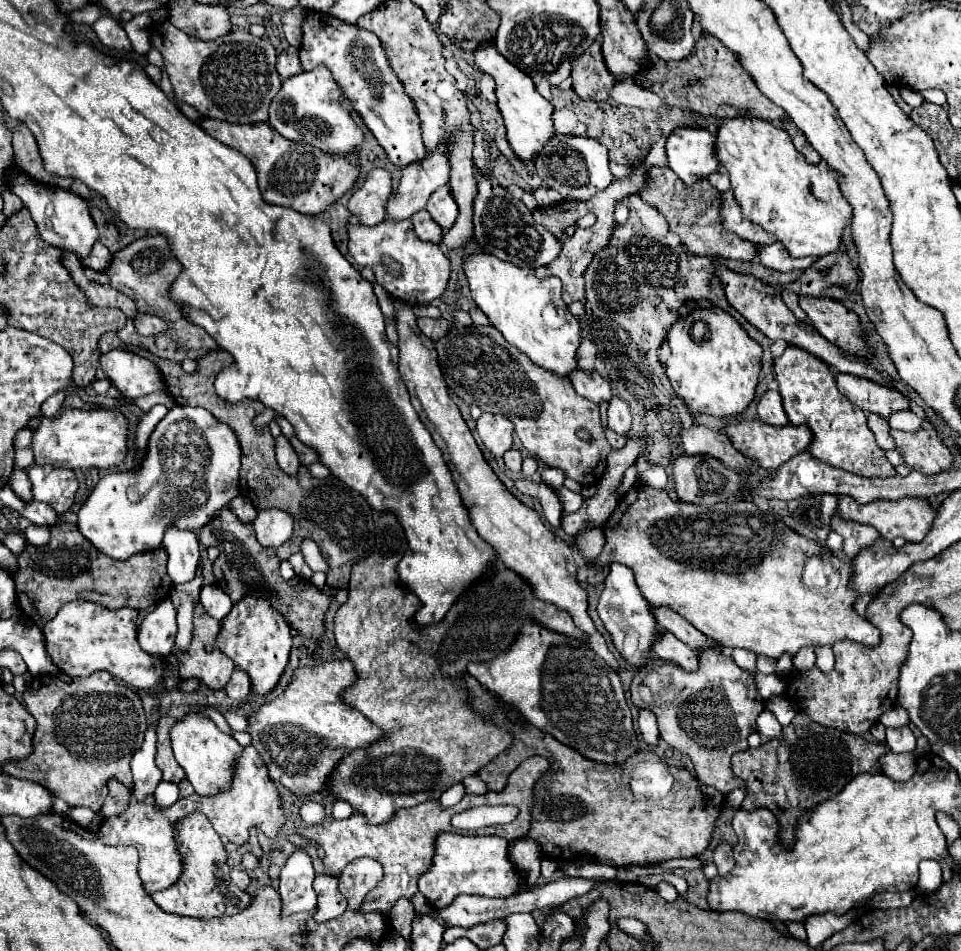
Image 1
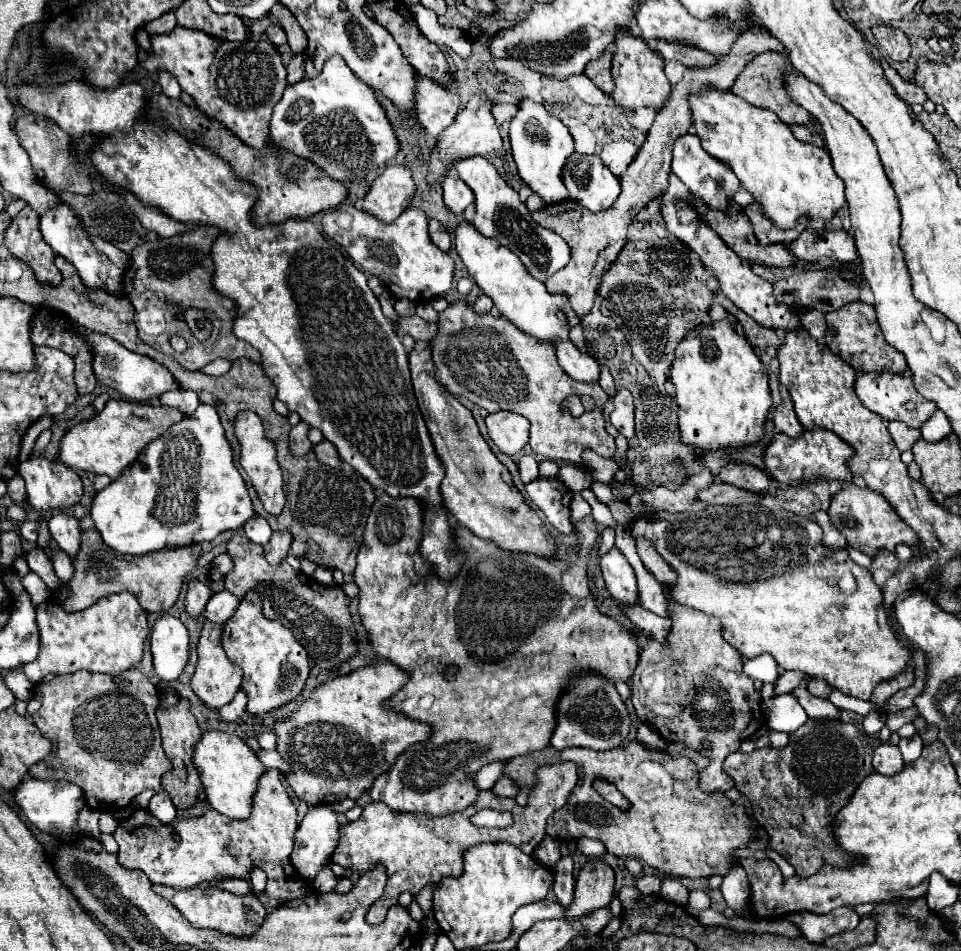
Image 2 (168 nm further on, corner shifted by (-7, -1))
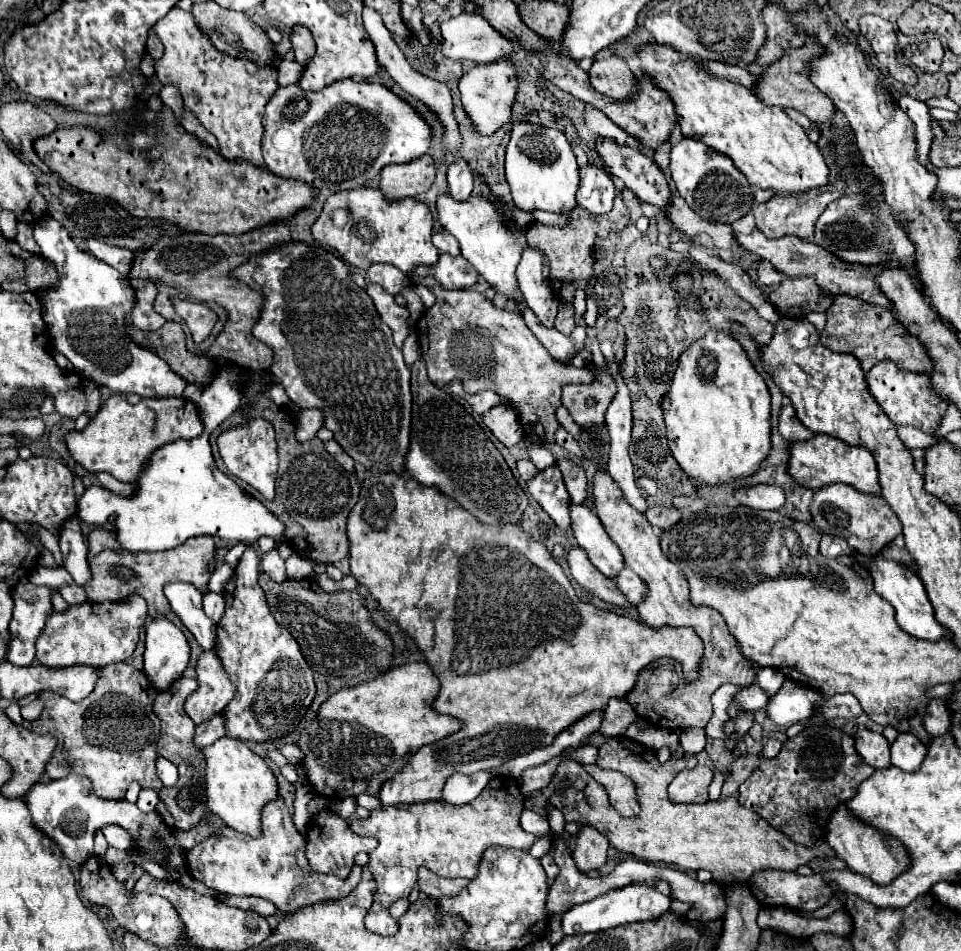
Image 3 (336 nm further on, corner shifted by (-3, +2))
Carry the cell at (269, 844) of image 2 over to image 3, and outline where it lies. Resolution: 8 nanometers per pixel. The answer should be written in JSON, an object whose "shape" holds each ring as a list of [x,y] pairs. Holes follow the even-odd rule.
{"shape":[[[278,795],[262,811],[260,837],[248,837],[244,833],[230,837],[208,837],[184,855],[188,873],[202,881],[206,887],[212,887],[224,895],[256,895],[272,901],[284,913],[294,913],[296,909],[316,901],[346,897],[358,885],[362,873],[362,867],[358,865],[352,867],[348,879],[336,879],[336,875],[314,875],[304,857],[304,847],[304,837],[294,827],[292,813],[286,809],[284,799]]]}

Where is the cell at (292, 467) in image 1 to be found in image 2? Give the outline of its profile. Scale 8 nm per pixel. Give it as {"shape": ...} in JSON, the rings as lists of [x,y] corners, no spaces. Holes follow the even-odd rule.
{"shape":[[[300,422],[298,426],[292,428],[292,432],[290,432],[290,450],[292,450],[292,454],[304,456],[312,448],[312,444],[308,440],[308,432],[310,432],[310,426],[306,422]]]}

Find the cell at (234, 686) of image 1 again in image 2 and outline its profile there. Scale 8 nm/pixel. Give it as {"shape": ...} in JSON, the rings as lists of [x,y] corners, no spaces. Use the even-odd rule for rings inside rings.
{"shape":[[[240,690],[240,692],[232,698],[232,702],[230,702],[228,706],[222,706],[222,708],[218,710],[218,718],[220,718],[222,722],[236,722],[236,720],[244,714],[244,702],[246,702],[246,698],[244,698],[244,692]]]}

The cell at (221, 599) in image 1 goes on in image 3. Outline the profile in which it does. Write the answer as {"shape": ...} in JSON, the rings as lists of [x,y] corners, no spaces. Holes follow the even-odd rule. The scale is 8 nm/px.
{"shape":[[[206,593],[204,595],[204,613],[218,623],[224,615],[224,597],[220,593]]]}

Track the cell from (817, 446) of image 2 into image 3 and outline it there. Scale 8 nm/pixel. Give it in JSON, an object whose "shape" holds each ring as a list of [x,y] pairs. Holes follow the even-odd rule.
{"shape":[[[820,433],[820,435],[814,435],[812,439],[792,443],[788,453],[790,453],[788,475],[806,489],[822,489],[824,485],[832,485],[832,483],[848,483],[862,493],[880,495],[876,463],[870,451],[864,447],[852,447],[836,437]]]}

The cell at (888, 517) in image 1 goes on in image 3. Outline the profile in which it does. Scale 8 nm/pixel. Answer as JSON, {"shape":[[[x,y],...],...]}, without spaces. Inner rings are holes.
{"shape":[[[846,483],[828,485],[828,487],[818,489],[814,493],[810,511],[812,511],[816,527],[822,533],[844,537],[854,551],[862,553],[868,559],[876,557],[896,535],[902,533],[902,523],[898,521],[898,517],[894,515],[894,511],[882,497],[864,495]],[[846,515],[848,515],[848,519],[846,519]]]}

